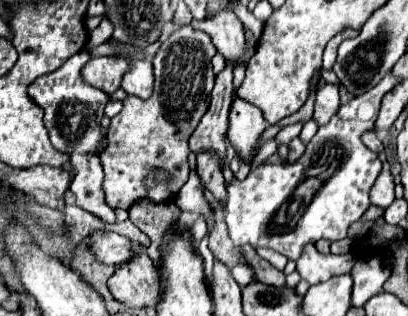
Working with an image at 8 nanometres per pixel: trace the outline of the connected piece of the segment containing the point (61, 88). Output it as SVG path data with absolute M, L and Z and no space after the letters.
M83 50L73 54L63 68L57 68L51 74L39 76L29 88L27 94L29 98L43 108L45 112L45 128L49 130L51 144L59 148L61 152L67 152L71 156L71 166L75 170L73 182L71 182L71 192L75 196L75 204L93 216L101 218L103 222L115 222L115 212L107 206L105 202L105 192L103 192L103 168L99 164L99 156L95 152L95 144L103 140L105 130L101 128L101 118L105 104L109 102L109 96L105 92L99 92L97 88L89 86L81 78L81 68L83 68Z

